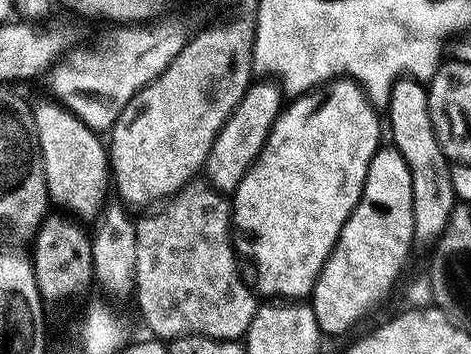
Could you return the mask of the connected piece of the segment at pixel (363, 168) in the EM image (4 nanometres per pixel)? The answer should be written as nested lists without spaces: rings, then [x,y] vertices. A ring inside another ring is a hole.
[[[349,79],[331,81],[283,108],[282,118],[257,163],[232,195],[237,232],[247,233],[254,240],[254,265],[258,268],[256,289],[263,298],[302,303],[313,294],[318,276],[334,254],[348,219],[364,195],[368,167],[372,167],[372,159],[383,144],[384,125],[378,122],[378,117],[379,110],[371,105],[361,85]]]

